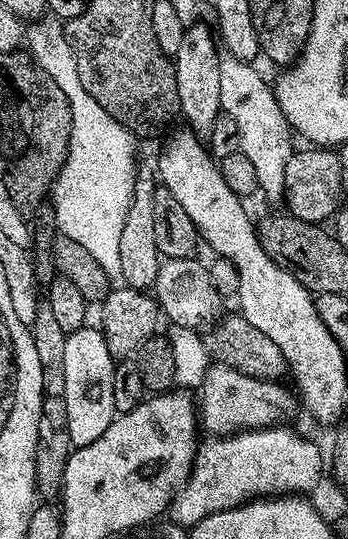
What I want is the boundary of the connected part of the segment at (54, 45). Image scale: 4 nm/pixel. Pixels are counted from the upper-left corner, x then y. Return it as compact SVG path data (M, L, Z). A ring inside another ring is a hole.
M56 17L45 18L38 18L28 24L27 51L45 70L47 77L51 77L51 81L55 81L59 89L63 89L63 97L67 97L71 105L71 141L68 151L64 152L65 163L51 188L51 202L57 218L57 229L60 234L71 237L71 241L83 245L83 249L87 249L87 253L91 253L91 257L99 261L99 265L109 276L117 277L121 274L119 236L123 233L123 221L127 221L127 209L133 196L133 183L139 174L137 155L133 152L135 139L130 131L119 125L119 121L115 121L115 117L106 113L103 105L99 105L99 101L95 101L95 97L91 97L87 89L83 89L79 81L79 65L75 65L75 53L71 53L71 45L65 36L62 20Z

